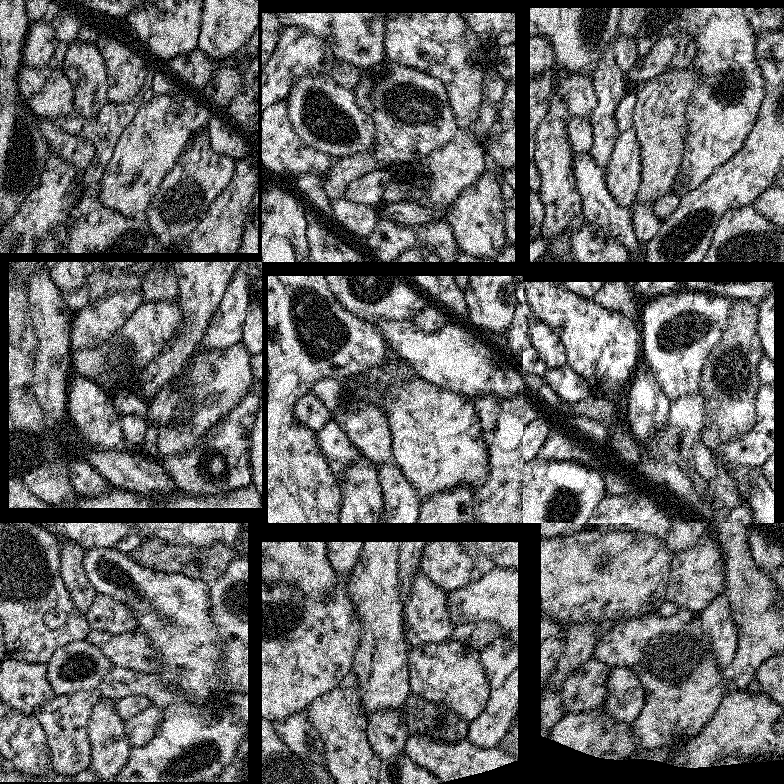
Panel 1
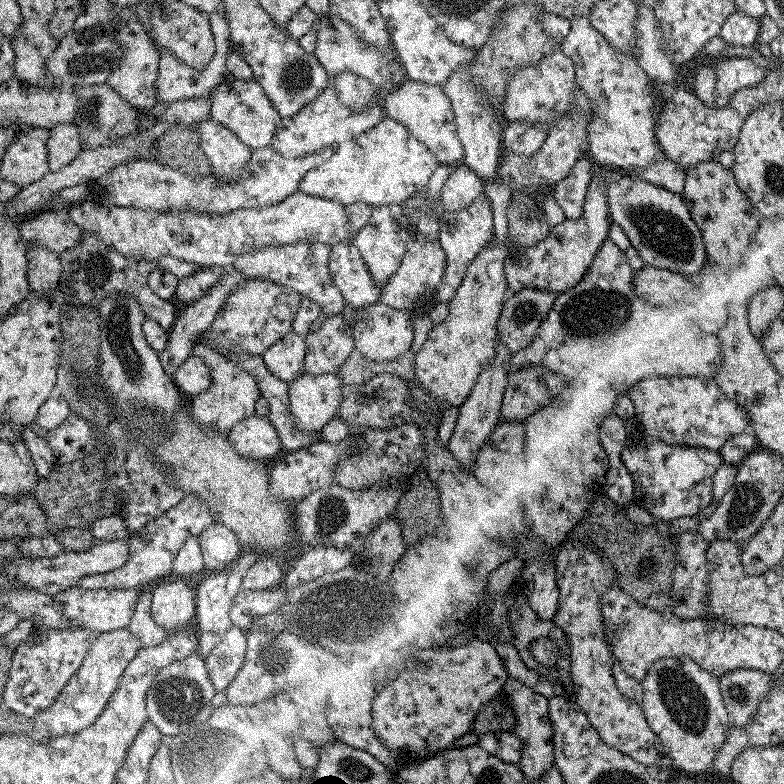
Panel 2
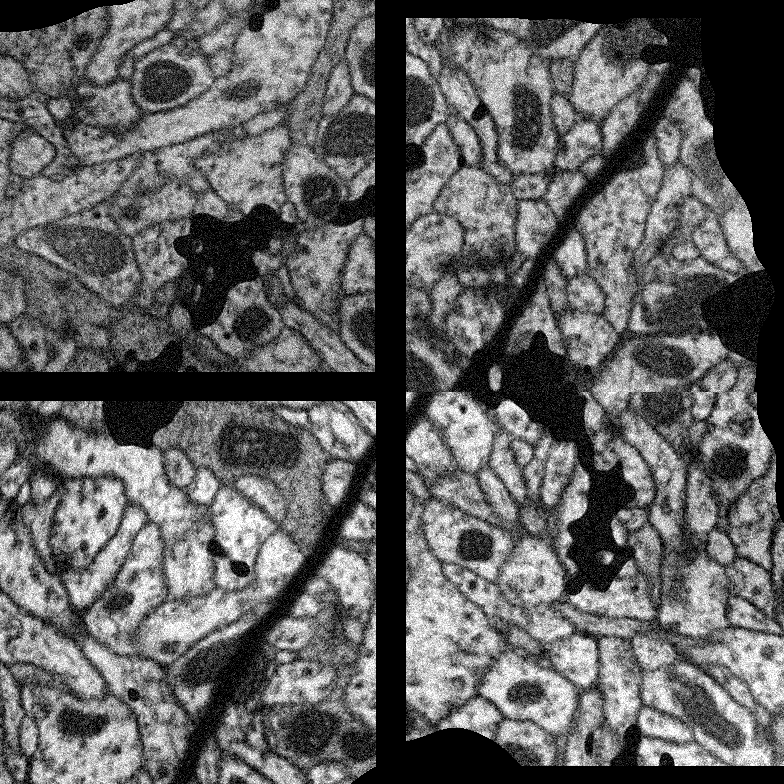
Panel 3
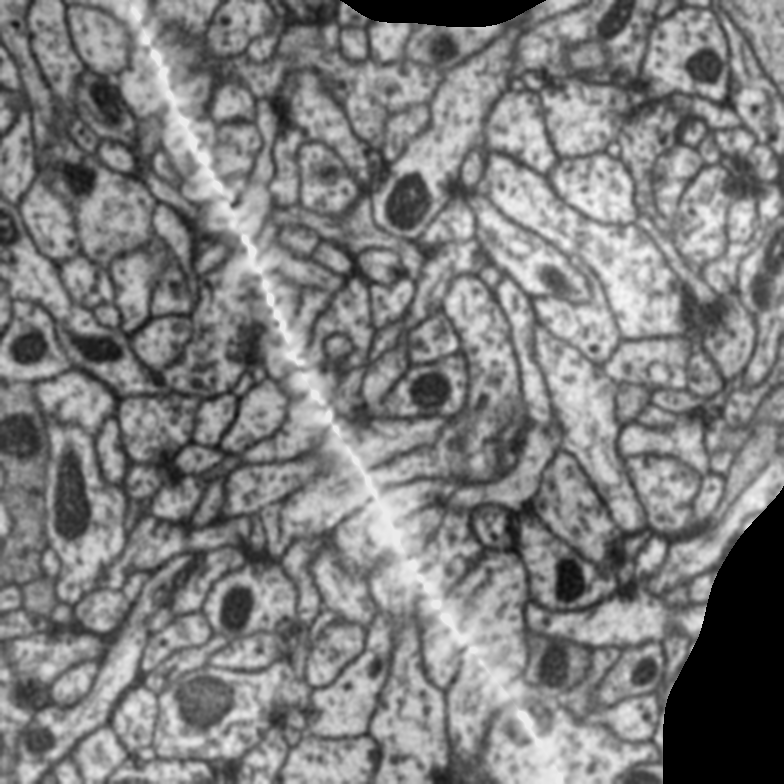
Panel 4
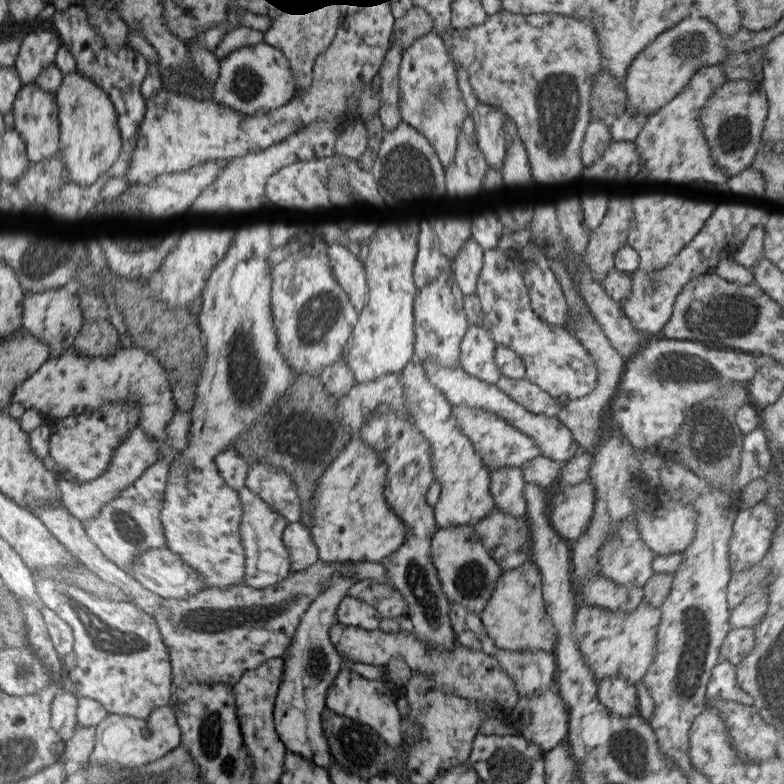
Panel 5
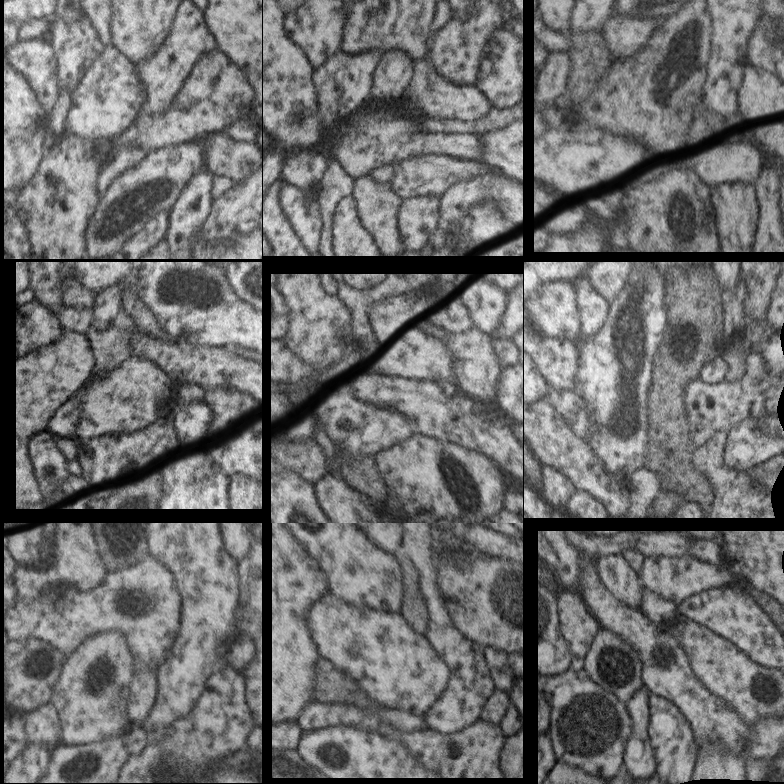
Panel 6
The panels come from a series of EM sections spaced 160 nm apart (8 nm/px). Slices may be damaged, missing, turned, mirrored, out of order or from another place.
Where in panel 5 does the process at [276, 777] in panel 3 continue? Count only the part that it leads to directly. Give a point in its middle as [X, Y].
[311, 661]

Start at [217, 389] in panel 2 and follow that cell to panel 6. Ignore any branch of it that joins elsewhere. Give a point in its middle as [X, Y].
[555, 361]

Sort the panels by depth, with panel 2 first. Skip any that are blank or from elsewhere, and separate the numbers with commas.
2, 6, 4, 1, 5, 3

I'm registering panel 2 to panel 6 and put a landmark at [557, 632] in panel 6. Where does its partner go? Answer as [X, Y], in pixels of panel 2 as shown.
[242, 666]

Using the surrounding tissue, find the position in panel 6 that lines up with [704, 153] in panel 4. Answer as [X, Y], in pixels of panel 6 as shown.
[21, 51]

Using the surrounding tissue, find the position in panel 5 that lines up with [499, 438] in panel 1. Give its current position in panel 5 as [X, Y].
[389, 498]

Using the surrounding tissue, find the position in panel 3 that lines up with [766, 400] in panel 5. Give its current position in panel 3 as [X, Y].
[712, 380]

